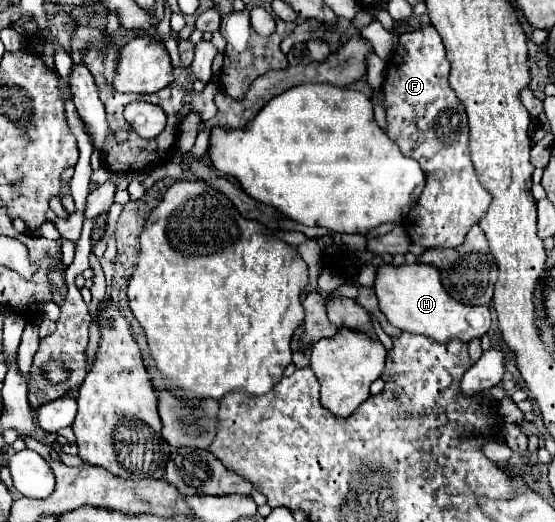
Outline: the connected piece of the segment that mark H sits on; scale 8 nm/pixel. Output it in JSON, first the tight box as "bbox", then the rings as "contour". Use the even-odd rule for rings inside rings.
{"bbox":[373,263,491,343],"contour":[[[383,263],[377,267],[377,277],[375,277],[373,289],[379,299],[379,309],[401,331],[425,335],[439,343],[447,343],[451,337],[457,337],[461,341],[471,341],[475,337],[483,337],[491,327],[489,307],[483,307],[483,305],[473,307],[473,305],[457,303],[443,289],[439,271],[435,265],[423,265],[423,263],[389,265],[389,263]]]}

